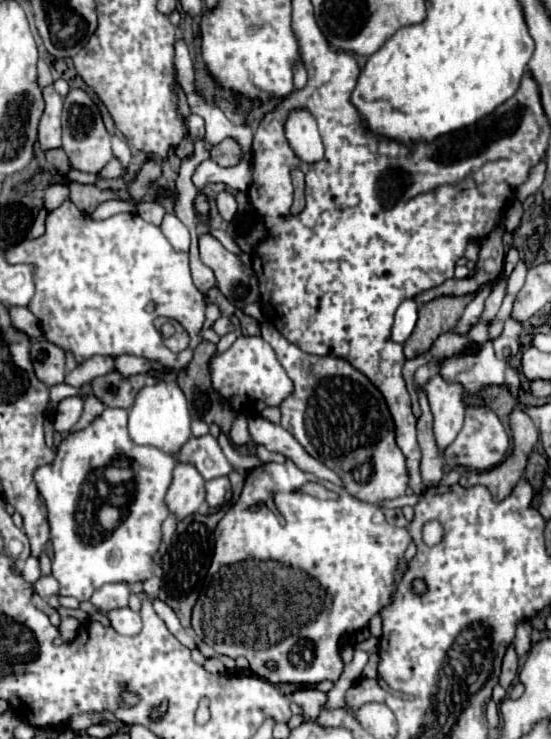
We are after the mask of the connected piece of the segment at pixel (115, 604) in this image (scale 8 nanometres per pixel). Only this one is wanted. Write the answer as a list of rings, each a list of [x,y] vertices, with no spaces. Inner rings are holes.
[[[115,582],[115,584],[105,584],[101,586],[97,592],[93,592],[91,602],[95,608],[109,612],[113,608],[121,608],[127,606],[127,598],[129,598],[129,584],[125,582]]]

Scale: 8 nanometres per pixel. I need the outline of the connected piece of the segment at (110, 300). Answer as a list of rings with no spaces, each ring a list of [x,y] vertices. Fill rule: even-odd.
[[[65,200],[59,208],[47,214],[47,230],[41,238],[25,240],[5,252],[9,264],[29,264],[33,266],[35,296],[29,302],[29,310],[39,320],[43,336],[55,342],[63,350],[71,352],[77,364],[83,364],[95,354],[119,356],[135,354],[149,360],[157,360],[167,368],[181,370],[189,364],[193,350],[201,342],[199,330],[205,320],[205,296],[195,288],[189,272],[189,256],[185,252],[175,252],[169,240],[165,240],[161,228],[145,222],[139,214],[115,214],[107,220],[95,222],[89,214],[83,214],[71,200]],[[147,304],[155,304],[153,312],[147,312]],[[167,316],[177,320],[189,334],[189,346],[175,354],[171,352],[157,330],[153,320]]]

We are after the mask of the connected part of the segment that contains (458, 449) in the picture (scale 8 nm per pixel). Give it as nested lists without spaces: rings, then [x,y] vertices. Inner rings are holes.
[[[469,404],[465,414],[465,426],[461,428],[459,436],[445,448],[445,462],[449,468],[465,466],[471,470],[487,470],[497,466],[505,458],[507,448],[509,448],[509,438],[497,414],[485,404]]]

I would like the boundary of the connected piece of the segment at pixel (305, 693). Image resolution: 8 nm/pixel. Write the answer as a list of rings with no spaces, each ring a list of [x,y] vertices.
[[[307,688],[307,690],[293,692],[293,700],[295,700],[295,704],[299,704],[303,708],[303,712],[305,712],[307,718],[315,720],[319,716],[319,712],[327,704],[327,694],[319,692],[315,688]]]

